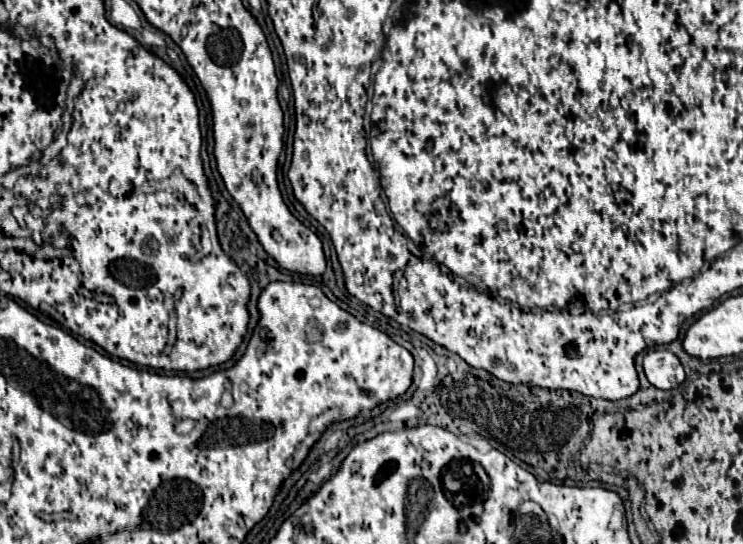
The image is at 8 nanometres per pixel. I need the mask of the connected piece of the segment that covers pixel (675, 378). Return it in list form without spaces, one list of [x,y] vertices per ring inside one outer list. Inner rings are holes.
[[[647,351],[647,355],[643,357],[643,371],[649,383],[657,389],[673,389],[685,381],[683,367],[671,351]]]

